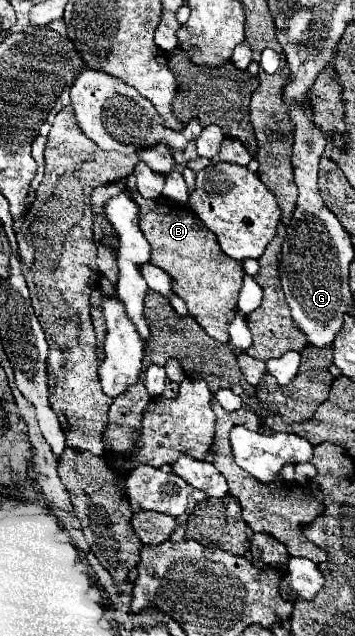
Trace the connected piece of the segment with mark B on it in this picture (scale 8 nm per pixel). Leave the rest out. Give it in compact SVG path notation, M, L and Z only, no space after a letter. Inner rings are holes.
M136 195L136 201L142 211L140 227L152 245L150 263L170 273L174 279L174 293L186 301L188 313L202 329L220 343L228 343L228 325L236 317L238 295L244 283L242 265L220 251L214 233L194 215L190 205L176 203L168 197L144 199Z

